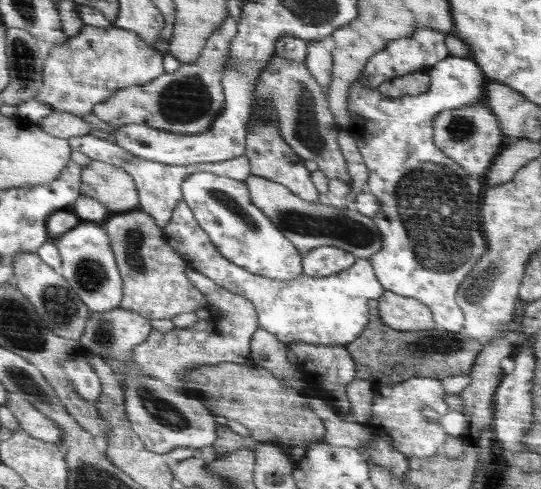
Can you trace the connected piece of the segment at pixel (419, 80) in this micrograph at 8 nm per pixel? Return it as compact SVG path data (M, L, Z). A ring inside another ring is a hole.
M416 70L404 76L383 82L377 89L387 98L403 98L403 96L418 96L428 92L431 86L428 72Z

